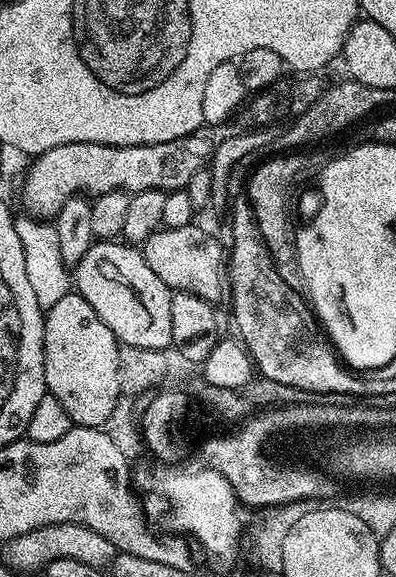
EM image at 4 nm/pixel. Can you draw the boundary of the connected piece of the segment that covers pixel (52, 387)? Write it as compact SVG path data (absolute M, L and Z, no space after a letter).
M69 292L66 296L62 296L62 300L58 300L58 304L54 304L54 308L47 310L44 316L44 385L47 393L54 396L54 400L58 400L58 404L62 404L62 408L66 408L66 416L70 416L73 426L94 426L104 428L107 424L110 414L115 408L115 404L122 397L120 385L118 384L118 352L121 343L116 341L114 332L110 332L110 328L106 328L106 324L102 324L102 320L98 320L98 312L94 312L94 308L90 308L90 304L85 298L78 293Z

